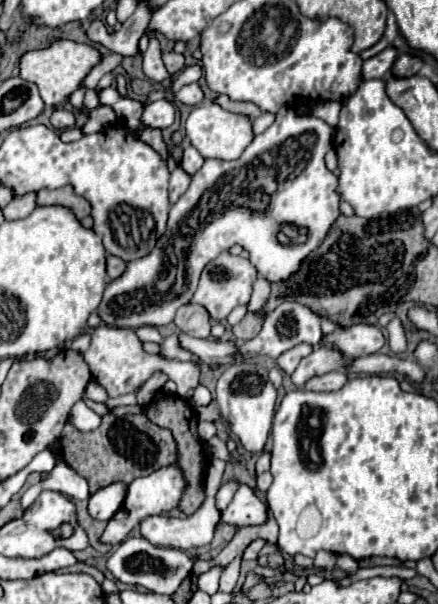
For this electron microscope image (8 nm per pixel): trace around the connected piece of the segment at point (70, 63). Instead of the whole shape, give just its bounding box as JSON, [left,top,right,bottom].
[20,40,102,108]

